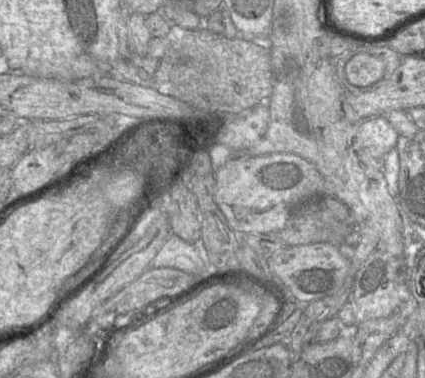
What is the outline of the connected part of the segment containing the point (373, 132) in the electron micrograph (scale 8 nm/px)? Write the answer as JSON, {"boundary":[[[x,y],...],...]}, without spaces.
{"boundary":[[[383,116],[365,119],[356,125],[356,141],[378,160],[396,148],[398,137],[399,133]]]}

